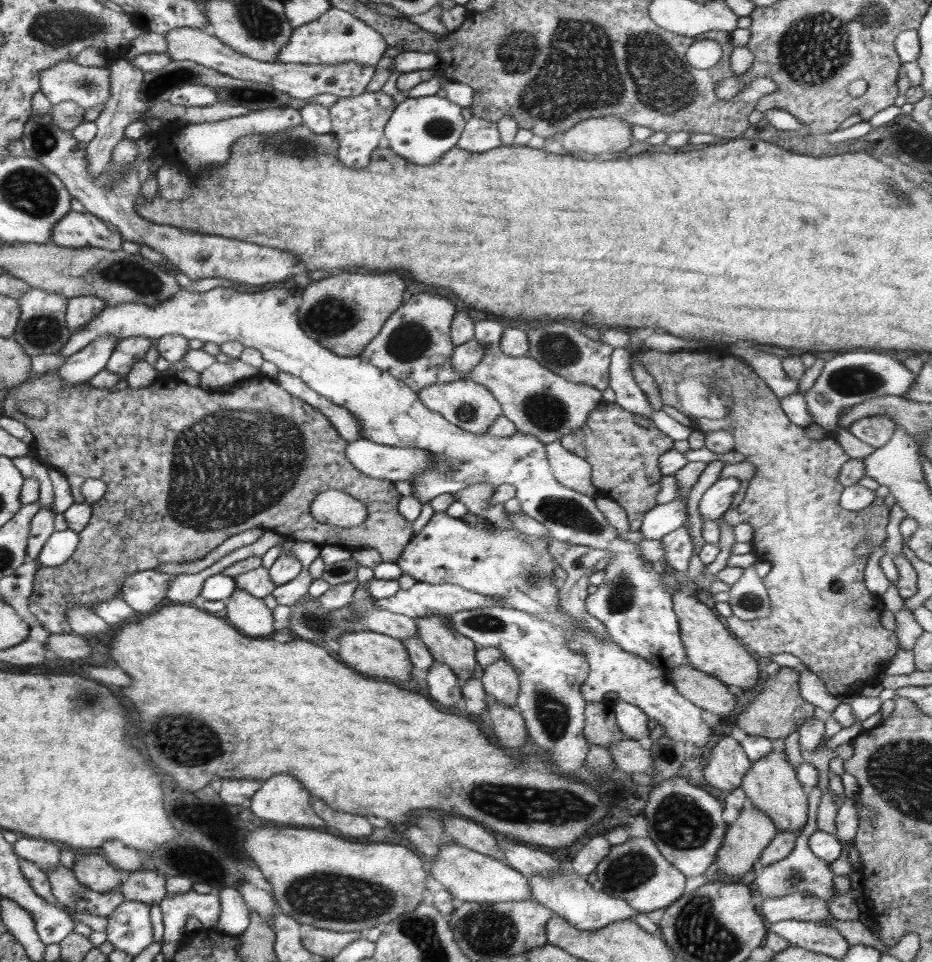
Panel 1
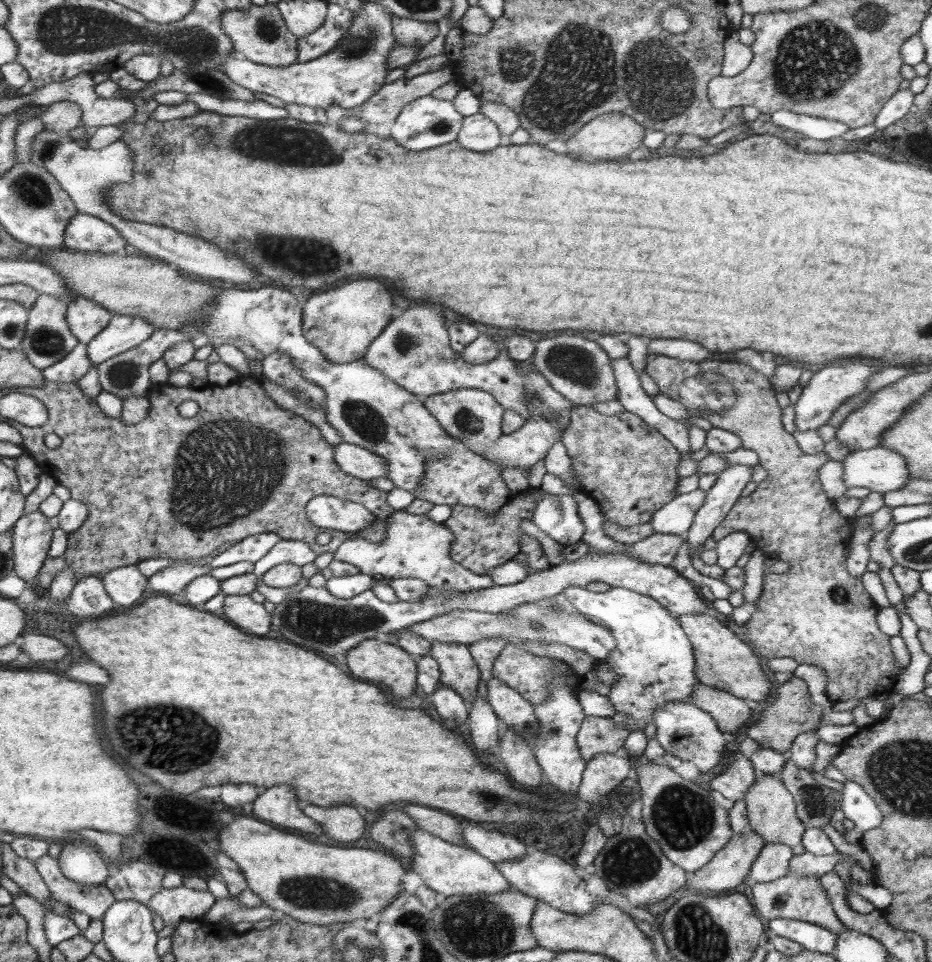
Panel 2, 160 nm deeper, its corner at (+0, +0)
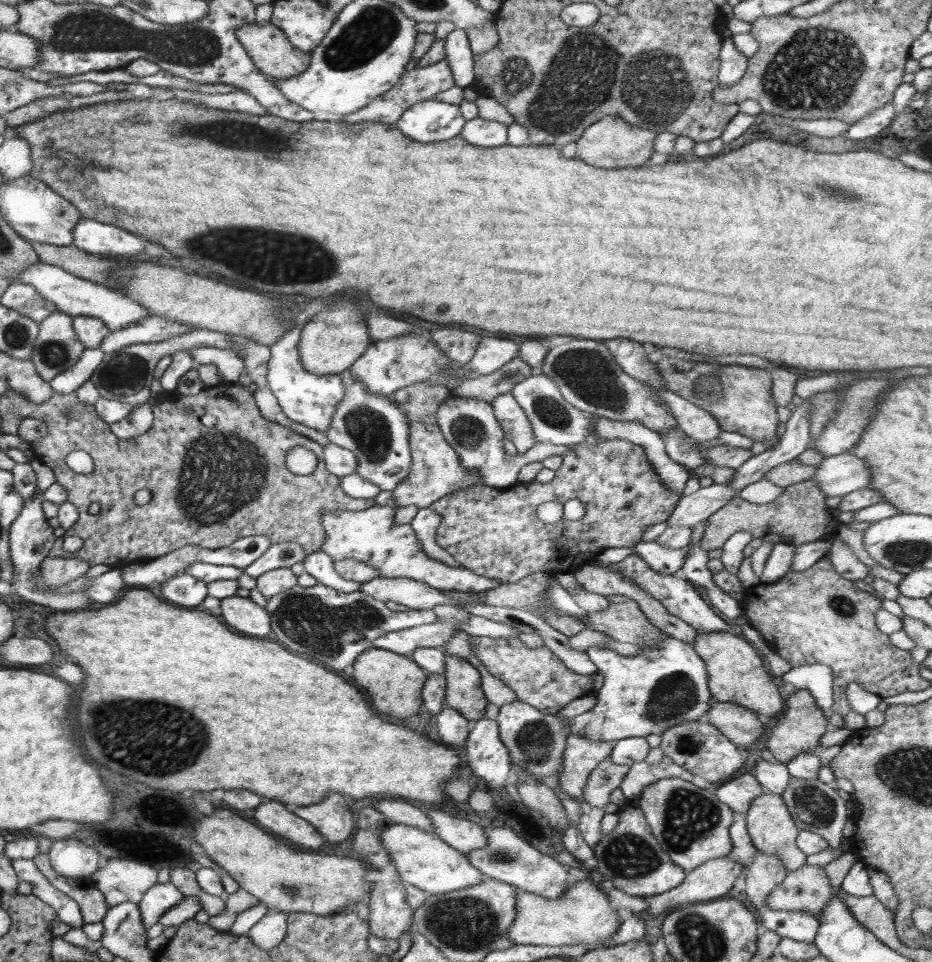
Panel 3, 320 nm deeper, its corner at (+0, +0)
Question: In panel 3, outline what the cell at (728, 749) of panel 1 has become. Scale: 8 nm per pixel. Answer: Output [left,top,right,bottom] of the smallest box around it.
[714,772,765,813]

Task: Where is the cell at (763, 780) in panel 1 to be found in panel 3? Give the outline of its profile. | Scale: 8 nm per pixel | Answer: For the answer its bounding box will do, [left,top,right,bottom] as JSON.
[745,792,806,871]

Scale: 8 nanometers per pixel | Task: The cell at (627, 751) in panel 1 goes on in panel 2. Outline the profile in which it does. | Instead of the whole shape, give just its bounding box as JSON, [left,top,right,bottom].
[629,756,735,872]

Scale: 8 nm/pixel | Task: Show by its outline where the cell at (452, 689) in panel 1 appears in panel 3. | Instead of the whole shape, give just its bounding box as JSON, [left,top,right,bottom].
[436,704,472,749]

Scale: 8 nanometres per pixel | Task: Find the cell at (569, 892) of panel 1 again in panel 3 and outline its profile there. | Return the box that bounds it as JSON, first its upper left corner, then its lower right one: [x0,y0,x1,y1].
[464,827,570,900]

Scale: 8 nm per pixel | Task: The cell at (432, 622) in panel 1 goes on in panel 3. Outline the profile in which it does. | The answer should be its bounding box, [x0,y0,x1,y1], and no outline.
[445,653,488,722]

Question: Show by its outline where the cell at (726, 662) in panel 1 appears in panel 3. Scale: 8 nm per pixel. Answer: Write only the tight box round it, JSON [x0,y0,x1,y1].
[692,630,786,719]

